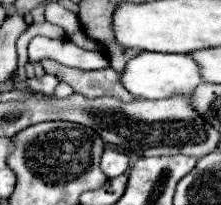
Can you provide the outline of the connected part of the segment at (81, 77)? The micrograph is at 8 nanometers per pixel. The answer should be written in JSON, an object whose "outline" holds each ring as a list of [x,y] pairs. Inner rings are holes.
{"outline":[[[43,60],[43,68],[47,74],[57,76],[59,80],[67,82],[73,86],[77,94],[83,94],[85,98],[99,98],[99,96],[113,96],[123,102],[133,102],[135,96],[125,90],[121,84],[121,74],[115,72],[113,68],[103,68],[103,70],[93,70],[85,72],[79,68],[69,68],[63,66],[55,60]]]}

